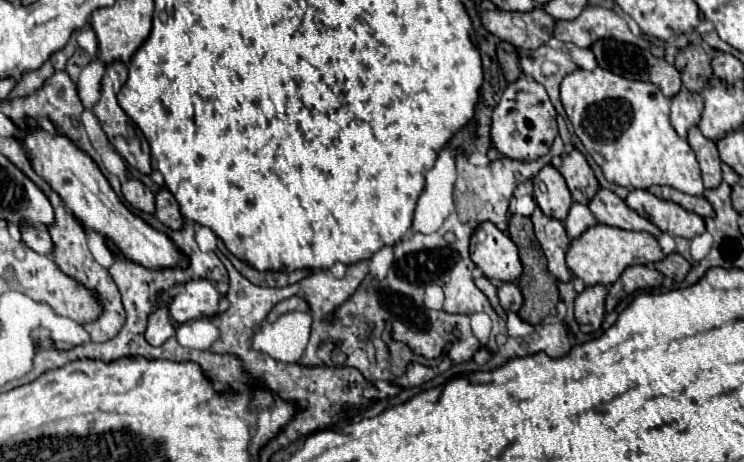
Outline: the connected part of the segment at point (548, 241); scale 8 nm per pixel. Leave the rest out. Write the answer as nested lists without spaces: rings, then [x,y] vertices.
[[[535,208],[535,212],[531,214],[531,222],[533,222],[535,236],[547,256],[549,272],[563,282],[569,280],[571,274],[565,264],[565,252],[569,246],[569,238],[565,234],[565,228],[561,226],[559,220],[547,218],[539,208]]]

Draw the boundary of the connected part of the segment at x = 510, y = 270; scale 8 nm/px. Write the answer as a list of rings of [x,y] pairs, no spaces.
[[[483,222],[481,228],[487,232],[487,238],[483,244],[475,248],[471,260],[491,280],[501,280],[501,282],[517,280],[521,274],[521,262],[513,240],[491,222]]]

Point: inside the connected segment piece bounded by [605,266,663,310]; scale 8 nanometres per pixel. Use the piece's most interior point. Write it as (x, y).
(634, 278)

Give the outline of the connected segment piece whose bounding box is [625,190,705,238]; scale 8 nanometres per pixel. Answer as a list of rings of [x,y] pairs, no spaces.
[[[631,190],[625,202],[639,216],[647,216],[661,232],[671,236],[693,238],[705,232],[705,222],[701,216],[685,210],[675,202],[661,200],[647,190]]]

